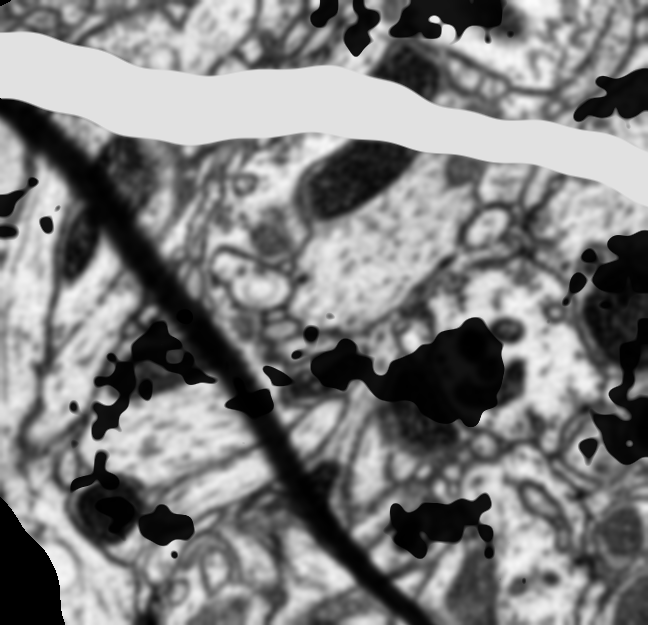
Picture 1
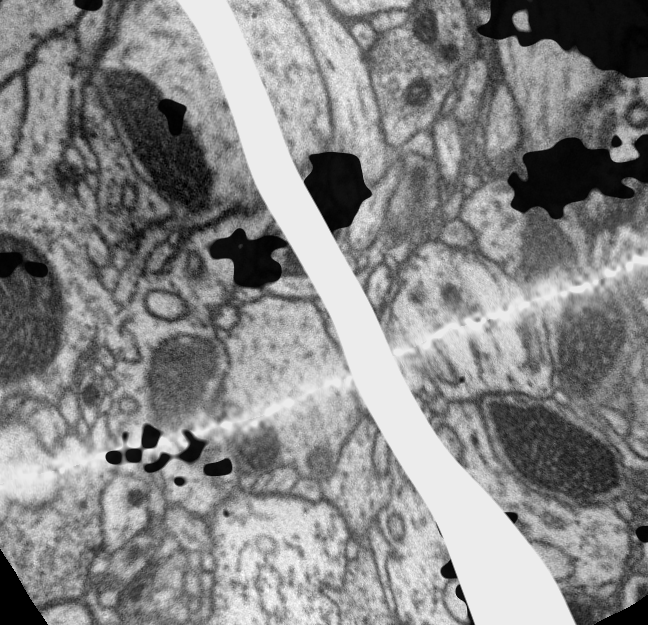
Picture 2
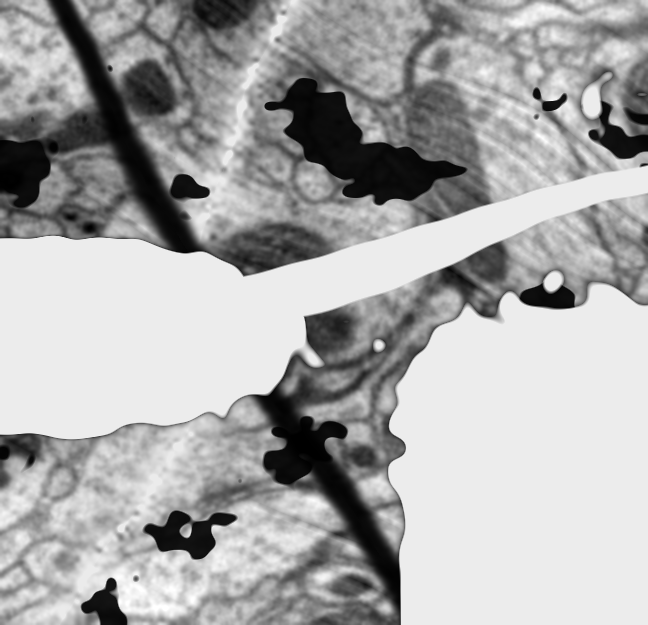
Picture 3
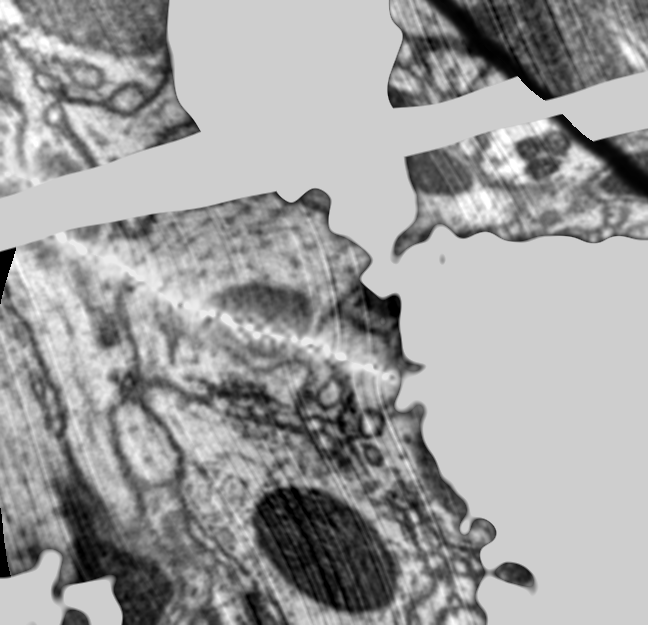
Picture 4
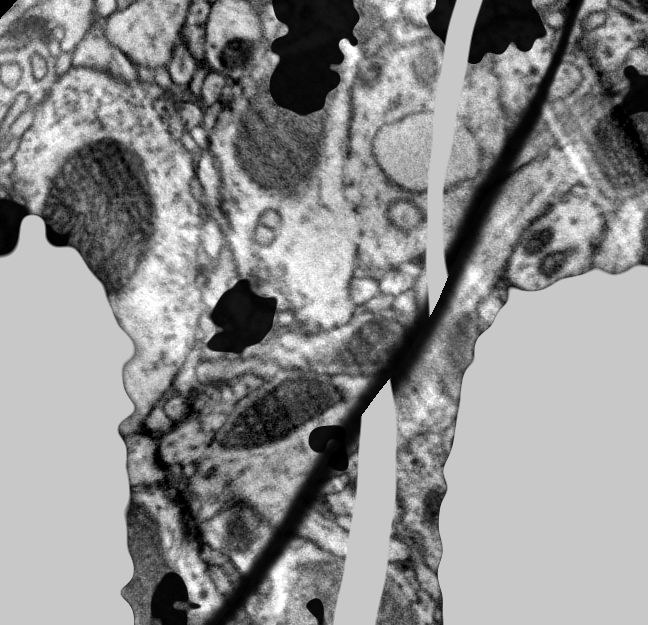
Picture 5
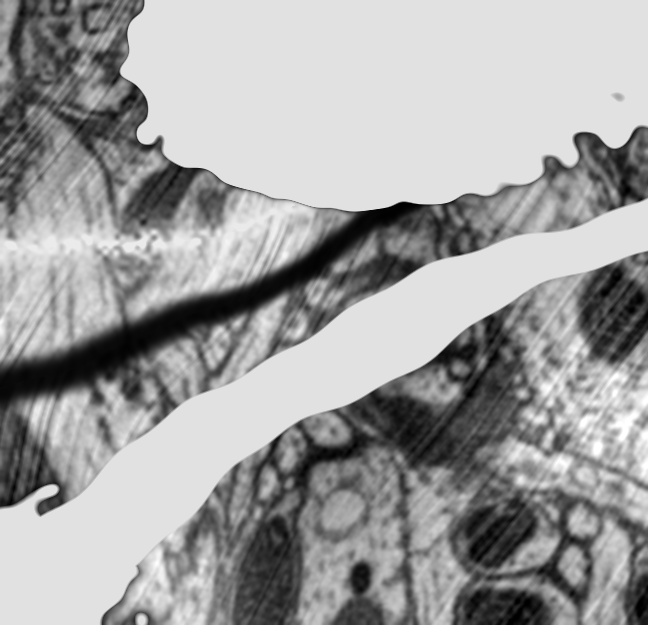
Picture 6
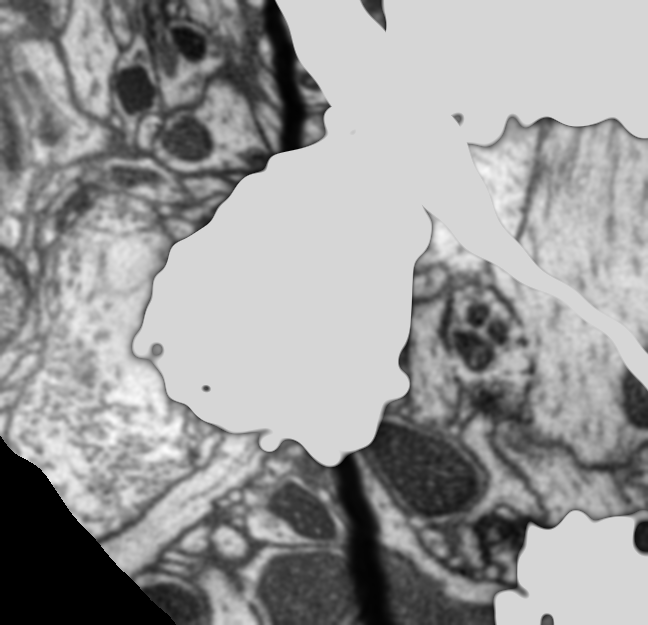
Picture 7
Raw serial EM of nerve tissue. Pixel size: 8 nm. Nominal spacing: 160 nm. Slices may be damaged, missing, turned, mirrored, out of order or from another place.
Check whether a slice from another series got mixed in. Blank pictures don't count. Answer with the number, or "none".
3

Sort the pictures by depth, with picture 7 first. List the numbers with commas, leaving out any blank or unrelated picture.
7, 6, 5, 4, 2, 1

